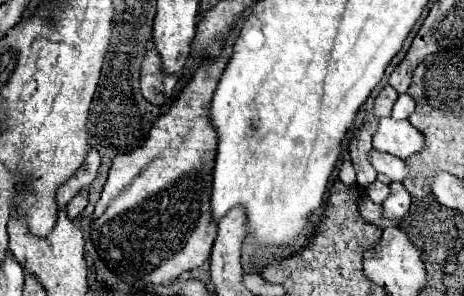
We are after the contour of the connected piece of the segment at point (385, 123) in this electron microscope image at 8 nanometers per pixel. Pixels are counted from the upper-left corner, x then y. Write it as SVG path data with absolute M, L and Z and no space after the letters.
M381 118L379 128L373 136L373 148L379 152L393 154L401 160L421 152L425 146L425 136L409 124L409 120L397 122L393 118Z

